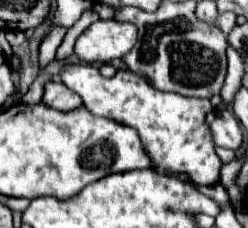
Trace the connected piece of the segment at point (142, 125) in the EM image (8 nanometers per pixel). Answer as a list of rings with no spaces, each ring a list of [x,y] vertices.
[[[66,61],[60,77],[68,89],[82,97],[82,105],[90,113],[134,127],[158,173],[170,175],[178,171],[188,174],[198,185],[219,182],[223,163],[214,151],[210,137],[210,123],[214,119],[214,107],[210,99],[182,97],[178,93],[158,91],[144,77],[128,69],[118,69],[114,77],[102,77],[96,65],[76,65]]]

